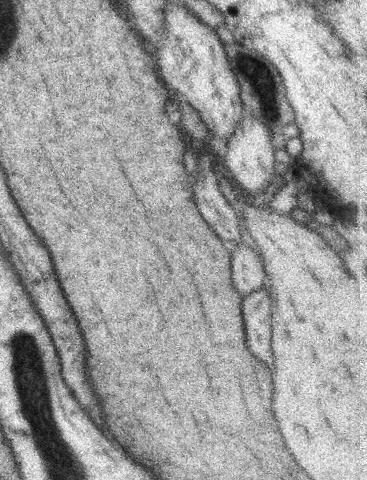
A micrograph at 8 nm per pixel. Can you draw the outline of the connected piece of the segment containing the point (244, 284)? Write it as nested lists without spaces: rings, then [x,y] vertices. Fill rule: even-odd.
[[[243,242],[229,250],[233,252],[233,258],[231,258],[233,288],[237,290],[241,298],[245,298],[265,284],[266,274],[262,260],[258,253]]]

